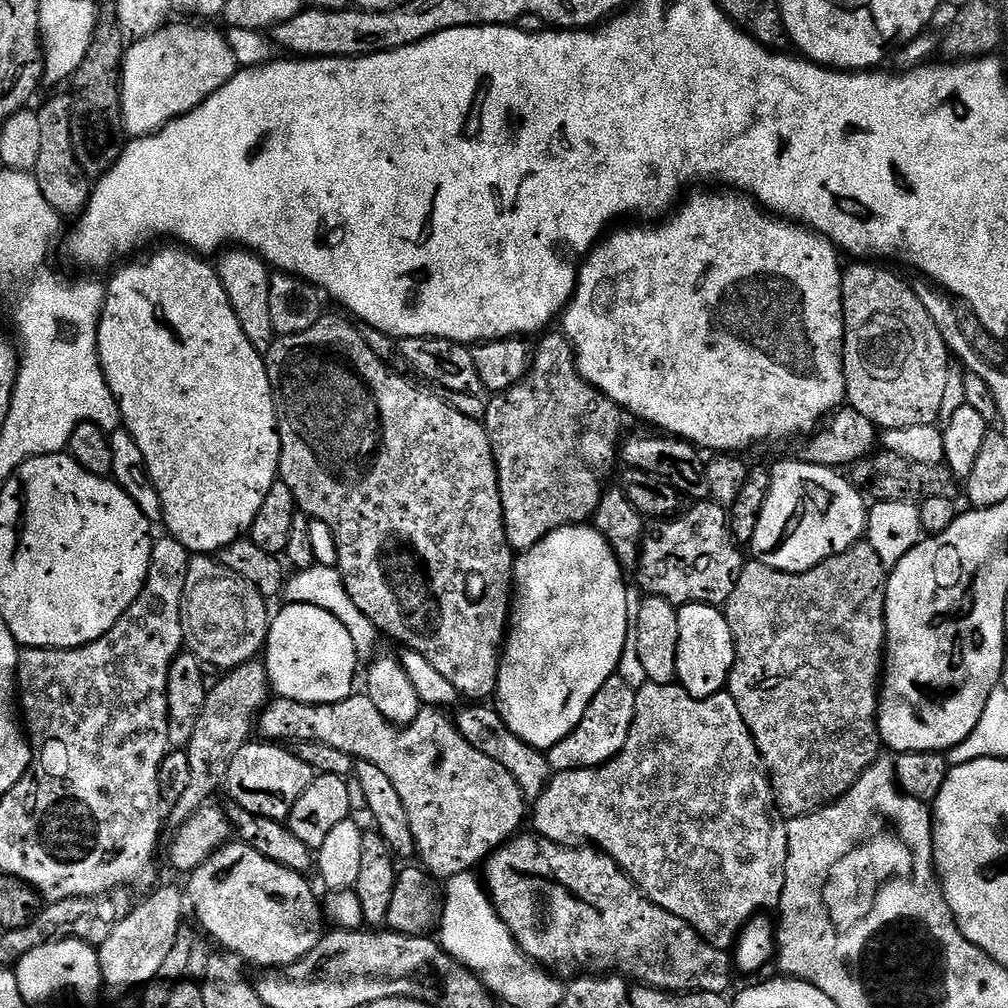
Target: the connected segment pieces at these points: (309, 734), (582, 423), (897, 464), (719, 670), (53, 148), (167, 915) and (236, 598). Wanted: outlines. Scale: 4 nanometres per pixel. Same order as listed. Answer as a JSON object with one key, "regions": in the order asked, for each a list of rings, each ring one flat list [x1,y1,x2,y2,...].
{"regions":[[[353,694,342,702,334,702,333,704,303,704,293,700,272,698,265,704,264,711,258,717,258,732,261,732,264,735,261,737,268,742,295,742,298,740,302,742,322,742,322,746,334,746,334,750,342,750,346,754,350,754,353,761,374,762,374,766,378,766,378,770,382,770,382,774,386,774,386,778,390,778,394,790,398,790,398,798,402,798,402,806,406,806,406,818,410,818,410,831,414,834,414,842,416,843,416,856,418,860,421,860,419,863,422,865,424,872,437,881,440,879,440,882,447,882,447,880,458,874,472,872,475,869,475,864,477,866,481,865,492,855,495,849,513,839,521,831,520,823,523,820,525,823,526,820,524,792,518,786,518,782,514,782,510,770,506,770,506,766,498,766,498,762,494,762,494,758,486,758,486,754,482,754,482,750,474,750,474,746,470,746,470,742,466,742,466,738,462,738,462,734,455,726,453,717,451,715,447,716,448,714,447,711,439,708,424,706,421,707,418,718,414,718,414,722,397,726,391,724,386,718,382,718,382,714,378,714,378,706,374,706,374,702,370,702,367,694,360,694,360,696,359,694]],[[559,331,551,332,539,337,534,362,526,378,508,392,495,393,487,401,482,421,496,459,506,538,508,545,517,553,538,546,538,542,554,530,565,528,567,524,583,524,595,517,600,499,605,494,600,483,618,464,618,449,625,435,624,409,593,384,587,384,578,370,576,352,568,337]],[[881,451,879,454,864,456,850,468,850,479,865,497,873,501,906,500,919,502,924,498,950,498,956,500,958,481,944,464,923,464,910,462,910,458,898,458,898,454]],[[682,604,678,614,678,666,676,679,679,687,696,700,705,700,725,691,728,675,736,661,734,638,723,611,715,604]],[[69,95,54,96,37,109,41,125,41,153,32,173,36,177,46,202,63,217,75,217,83,211,91,196,91,183,85,178,73,152,72,100]],[[160,888,157,892,150,893,141,904,139,901,132,913,118,922,118,926,110,933,110,938,98,945,100,978,107,991,109,988,112,992,128,994,131,988,136,988,139,984,151,985,160,976,162,962,166,962,170,950,174,950,184,908,186,912,186,900,181,889,179,892,176,888]],[[196,554,189,559,186,570,186,590,180,599,180,613,182,614,182,630,187,651,190,651,205,665,213,664,219,670,231,670,248,660,257,659,261,655,264,642,268,638,270,623,269,601,261,592,254,590,242,574,234,574,226,566,222,566,219,559,208,554]]]}

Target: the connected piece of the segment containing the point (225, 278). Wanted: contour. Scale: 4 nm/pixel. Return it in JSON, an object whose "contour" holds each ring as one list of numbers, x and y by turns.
{"contour":[[235,246,219,253,214,267,218,278,222,282,222,290,226,290,226,298,230,298,230,306,238,318,238,326,242,326,242,334,250,341,250,346,262,354,270,350,270,346,277,340,272,319,270,319,270,278,272,272,269,265,254,252]]}

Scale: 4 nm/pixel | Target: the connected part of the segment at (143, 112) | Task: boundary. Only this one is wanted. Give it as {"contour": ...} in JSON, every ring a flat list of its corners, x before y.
{"contour":[[169,23,167,26,160,27,156,32,144,37,141,40,131,41,127,45,124,54,124,67,120,69,120,105,122,106,122,118,124,119,124,130,129,137,149,136,158,130,165,128,171,120,176,120,180,116,185,116,190,110,194,110,203,100,210,98,210,94,214,94,222,86,226,86,226,82,230,82,230,78,238,70,235,60,234,51,227,44,227,38,223,31,215,32,212,28,191,28,188,24]]}

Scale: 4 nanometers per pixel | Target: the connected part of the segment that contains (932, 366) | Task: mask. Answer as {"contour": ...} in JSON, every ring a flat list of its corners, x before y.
{"contour":[[852,262,843,269,847,407,866,414,880,430,936,424,950,367,948,347,926,306,918,302,912,284,876,264,879,263]]}

